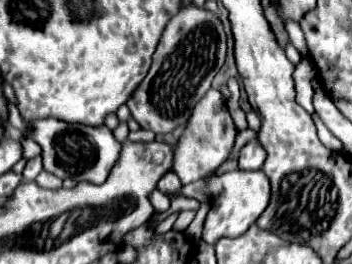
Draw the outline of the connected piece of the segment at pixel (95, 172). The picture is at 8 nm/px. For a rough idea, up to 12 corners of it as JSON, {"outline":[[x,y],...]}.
{"outline":[[35,121],[45,171],[103,183],[121,143],[107,127]]}

